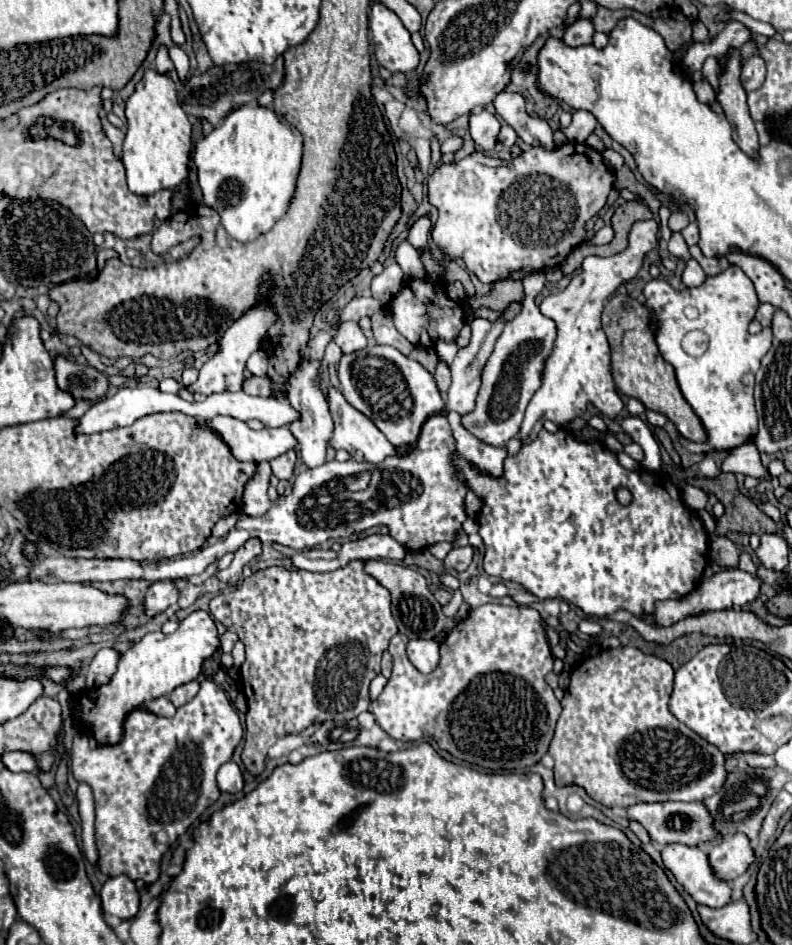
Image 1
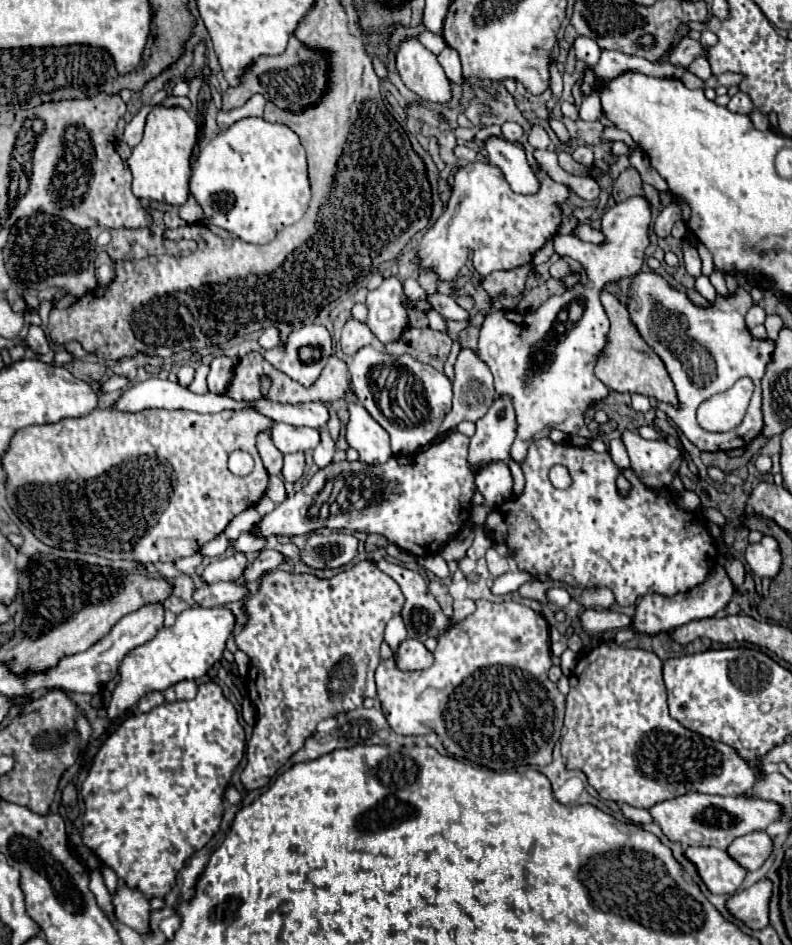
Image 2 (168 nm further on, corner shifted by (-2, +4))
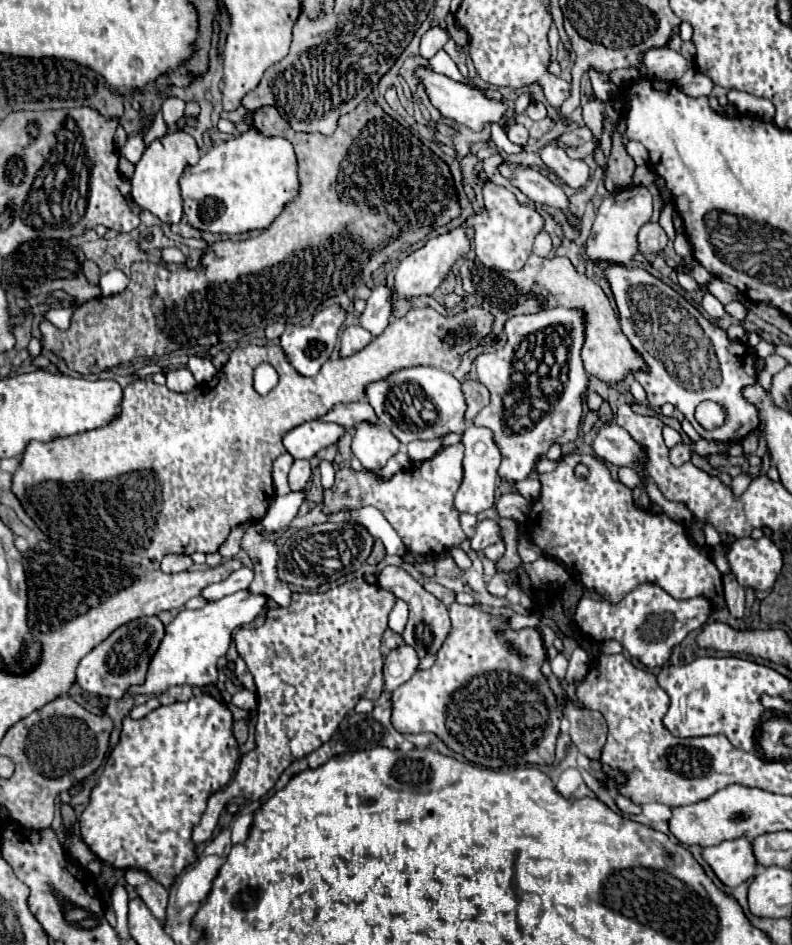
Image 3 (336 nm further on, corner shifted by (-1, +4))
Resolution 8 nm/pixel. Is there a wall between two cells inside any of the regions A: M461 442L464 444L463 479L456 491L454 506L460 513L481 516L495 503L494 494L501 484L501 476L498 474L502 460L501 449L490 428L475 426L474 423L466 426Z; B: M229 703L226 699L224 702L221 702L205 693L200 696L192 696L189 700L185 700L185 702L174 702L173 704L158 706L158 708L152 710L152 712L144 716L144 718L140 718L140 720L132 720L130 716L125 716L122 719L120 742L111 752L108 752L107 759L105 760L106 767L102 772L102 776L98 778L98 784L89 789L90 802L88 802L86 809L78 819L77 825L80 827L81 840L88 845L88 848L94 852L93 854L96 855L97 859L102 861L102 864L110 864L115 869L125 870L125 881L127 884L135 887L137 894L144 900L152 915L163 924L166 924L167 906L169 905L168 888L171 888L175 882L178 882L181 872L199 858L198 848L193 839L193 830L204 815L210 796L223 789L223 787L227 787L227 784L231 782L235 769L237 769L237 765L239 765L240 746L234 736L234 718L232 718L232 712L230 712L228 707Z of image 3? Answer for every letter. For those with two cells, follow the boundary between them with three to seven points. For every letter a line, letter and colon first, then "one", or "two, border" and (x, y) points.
A: one
B: two, border (125, 870), (131, 867), (142, 870), (151, 879), (161, 883), (167, 889)

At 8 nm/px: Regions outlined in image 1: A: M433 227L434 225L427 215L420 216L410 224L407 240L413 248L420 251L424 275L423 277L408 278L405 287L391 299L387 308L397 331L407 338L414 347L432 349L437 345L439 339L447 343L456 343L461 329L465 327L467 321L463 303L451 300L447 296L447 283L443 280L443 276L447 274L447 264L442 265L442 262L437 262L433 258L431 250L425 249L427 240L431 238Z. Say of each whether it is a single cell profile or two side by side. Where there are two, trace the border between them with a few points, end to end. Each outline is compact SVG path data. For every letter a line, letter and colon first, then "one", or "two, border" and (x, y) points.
A: one

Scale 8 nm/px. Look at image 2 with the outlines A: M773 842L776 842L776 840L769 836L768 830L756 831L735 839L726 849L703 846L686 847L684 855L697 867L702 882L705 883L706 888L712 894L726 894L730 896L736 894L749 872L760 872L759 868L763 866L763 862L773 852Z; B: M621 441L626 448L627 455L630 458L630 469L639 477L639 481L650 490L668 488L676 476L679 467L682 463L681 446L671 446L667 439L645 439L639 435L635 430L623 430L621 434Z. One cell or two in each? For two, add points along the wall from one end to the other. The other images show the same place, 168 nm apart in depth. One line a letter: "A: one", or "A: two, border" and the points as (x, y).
A: two, border (726, 848), (726, 851), (749, 871)
B: one

